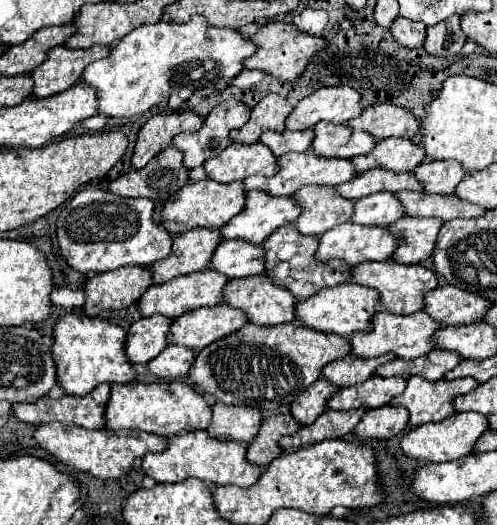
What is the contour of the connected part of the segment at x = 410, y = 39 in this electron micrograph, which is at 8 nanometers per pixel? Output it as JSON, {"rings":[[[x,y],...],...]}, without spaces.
{"rings":[[[398,17],[392,23],[390,31],[392,31],[394,39],[406,49],[418,49],[424,45],[424,39],[426,39],[426,25],[424,23],[414,23],[414,21],[408,21],[402,17]]]}

